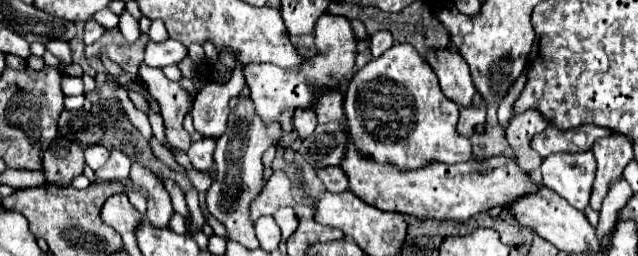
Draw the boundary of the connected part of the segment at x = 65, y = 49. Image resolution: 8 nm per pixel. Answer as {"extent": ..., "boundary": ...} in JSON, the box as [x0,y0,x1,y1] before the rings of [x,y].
{"extent":[44,40,72,66],"boundary":[[[50,40],[50,44],[44,44],[44,46],[46,46],[48,52],[52,52],[54,56],[58,56],[62,60],[62,66],[72,62],[72,52],[70,52],[68,42],[64,42],[64,40]]]}

